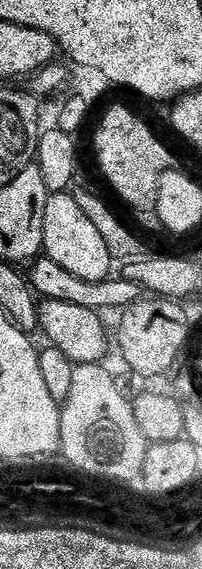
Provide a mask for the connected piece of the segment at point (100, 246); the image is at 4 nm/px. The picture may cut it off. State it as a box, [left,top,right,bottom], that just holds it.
[42,193,114,281]

